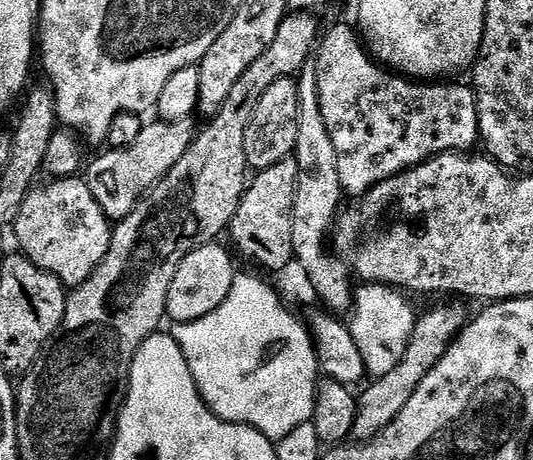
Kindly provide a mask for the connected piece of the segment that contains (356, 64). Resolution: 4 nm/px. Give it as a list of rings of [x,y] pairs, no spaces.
[[[335,26],[331,31],[322,35],[321,41],[317,46],[317,56],[319,59],[315,62],[313,73],[317,92],[319,93],[319,103],[321,104],[321,116],[325,116],[325,128],[329,128],[329,136],[333,140],[333,148],[337,152],[337,168],[339,169],[339,179],[343,185],[344,191],[351,196],[362,196],[368,190],[372,190],[379,182],[389,180],[397,176],[402,170],[408,170],[414,166],[419,166],[426,158],[431,158],[435,154],[449,154],[452,152],[467,152],[472,149],[471,146],[480,141],[479,121],[477,120],[477,104],[475,103],[475,91],[470,85],[462,86],[459,80],[439,80],[434,84],[428,84],[423,80],[412,80],[406,76],[396,76],[388,72],[380,63],[371,57],[365,49],[360,35],[354,29],[347,26]]]

